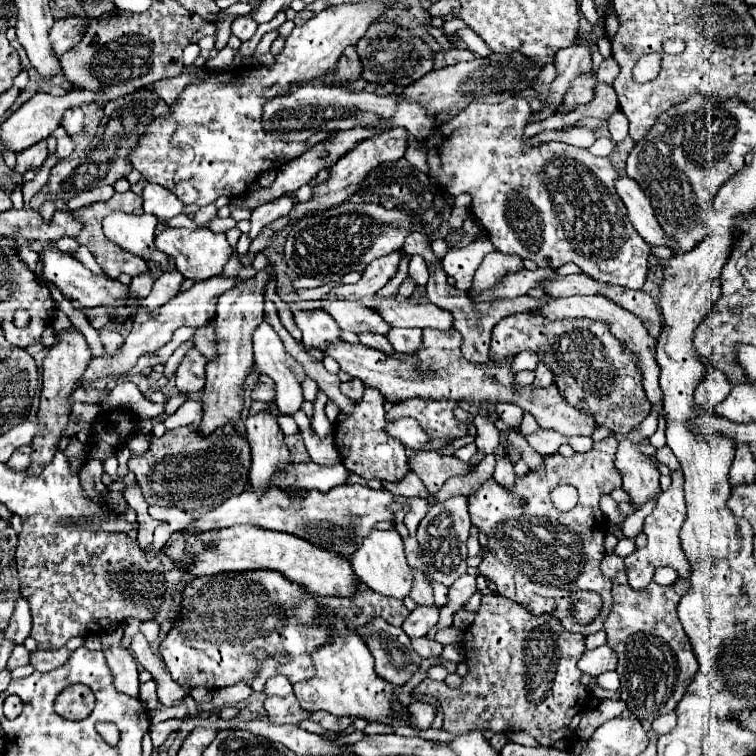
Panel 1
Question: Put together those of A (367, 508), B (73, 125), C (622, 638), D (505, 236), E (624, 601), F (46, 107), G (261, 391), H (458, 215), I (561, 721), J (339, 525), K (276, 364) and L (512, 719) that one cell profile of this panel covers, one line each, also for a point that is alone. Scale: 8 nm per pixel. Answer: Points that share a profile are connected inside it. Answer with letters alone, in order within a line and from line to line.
A J
B
C E
D
F
G
H
I L
K

